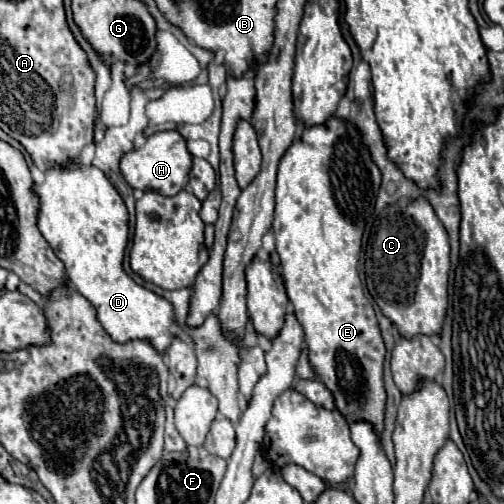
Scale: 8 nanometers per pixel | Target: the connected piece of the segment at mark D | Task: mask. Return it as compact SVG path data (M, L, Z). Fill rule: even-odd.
M81 163L49 169L45 181L35 185L35 193L41 201L37 227L55 255L63 261L67 279L75 291L89 299L97 309L97 319L103 329L117 343L133 339L151 341L151 345L163 355L175 339L171 333L171 327L175 325L175 309L167 299L137 285L125 273L123 257L129 237L129 213L105 173L93 165L85 167Z

